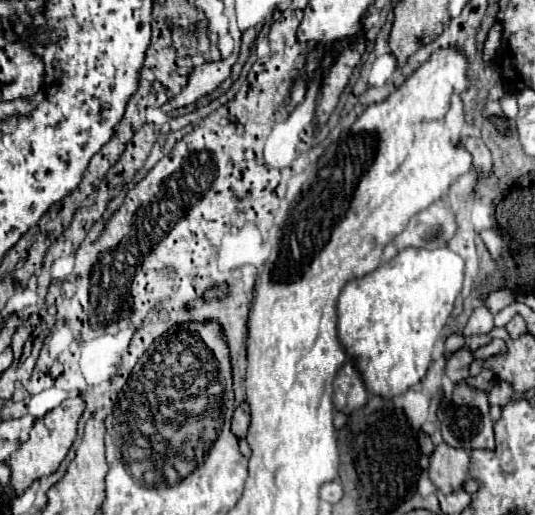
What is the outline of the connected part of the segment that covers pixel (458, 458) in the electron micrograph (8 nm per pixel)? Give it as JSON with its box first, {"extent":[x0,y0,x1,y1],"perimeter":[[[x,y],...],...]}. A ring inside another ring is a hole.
{"extent":[430,444,470,494],"perimeter":[[[440,444],[430,458],[430,480],[442,494],[456,492],[468,478],[468,464],[470,454],[466,450]]]}

